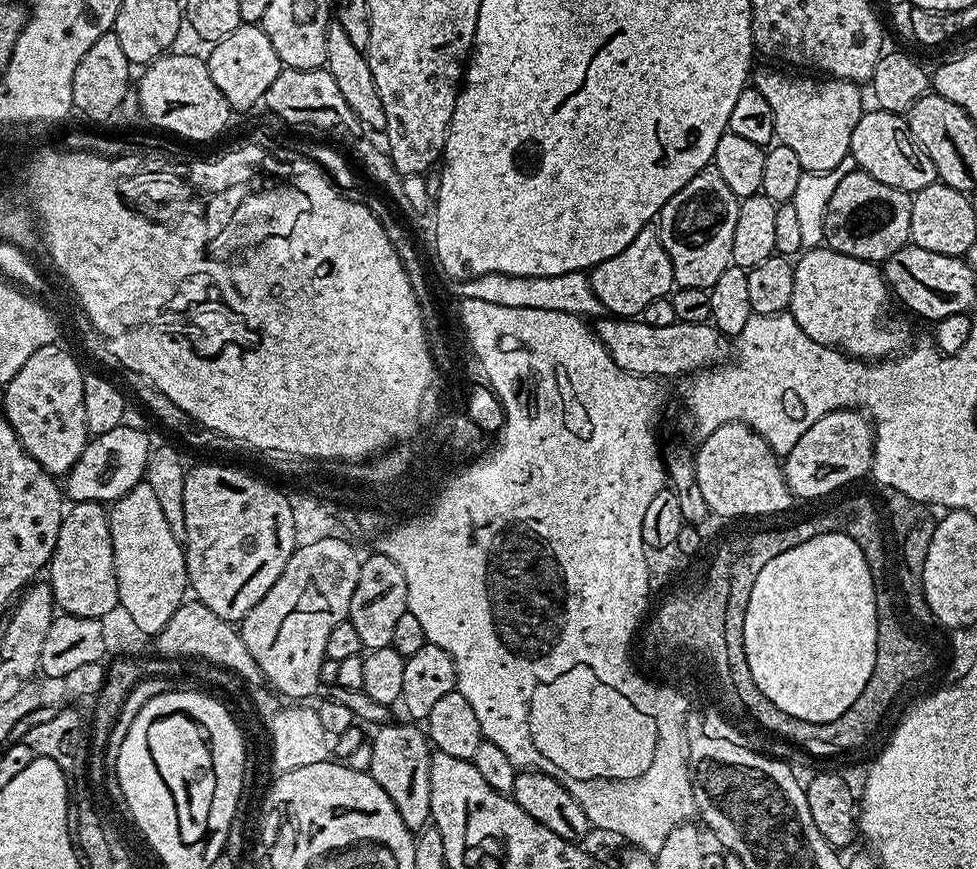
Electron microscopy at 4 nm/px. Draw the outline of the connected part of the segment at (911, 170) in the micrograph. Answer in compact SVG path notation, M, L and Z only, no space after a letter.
M865 111L858 126L854 126L850 156L853 161L856 159L855 167L859 171L878 178L878 182L886 182L886 186L894 186L909 194L921 192L938 180L934 162L911 136L905 117L895 112Z

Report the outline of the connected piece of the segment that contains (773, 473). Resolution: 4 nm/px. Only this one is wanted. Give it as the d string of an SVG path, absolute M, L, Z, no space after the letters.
M723 424L718 426L718 430L714 430L708 436L703 437L699 441L700 449L695 449L694 463L696 466L696 477L698 478L698 487L702 490L702 498L706 498L706 506L709 513L715 516L768 516L771 512L784 512L794 503L794 497L791 490L788 488L788 483L784 477L782 460L777 453L773 452L772 448L764 441L757 432L752 432L745 424Z

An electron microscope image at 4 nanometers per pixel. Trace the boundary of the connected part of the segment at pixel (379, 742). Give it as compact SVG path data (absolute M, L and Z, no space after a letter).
M389 722L375 729L376 737L370 740L372 757L368 772L390 794L390 802L398 810L402 822L413 830L419 830L429 823L432 815L430 806L430 762L433 749L423 727L415 723L395 724Z

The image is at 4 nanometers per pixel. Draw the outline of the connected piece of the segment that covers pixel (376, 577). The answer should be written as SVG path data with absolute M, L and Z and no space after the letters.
M379 550L373 556L365 555L360 561L358 586L354 586L354 598L350 598L348 621L358 630L358 638L362 638L364 648L387 648L394 638L394 630L402 614L408 612L408 595L406 594L406 578L402 570L398 570L398 562L384 556Z

